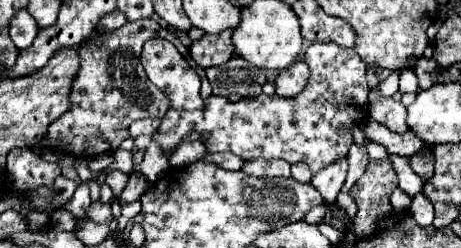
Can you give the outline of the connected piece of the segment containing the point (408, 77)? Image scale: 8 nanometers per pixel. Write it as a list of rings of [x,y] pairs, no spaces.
[[[402,71],[400,73],[400,93],[410,93],[410,91],[418,91],[418,77],[412,71]]]

